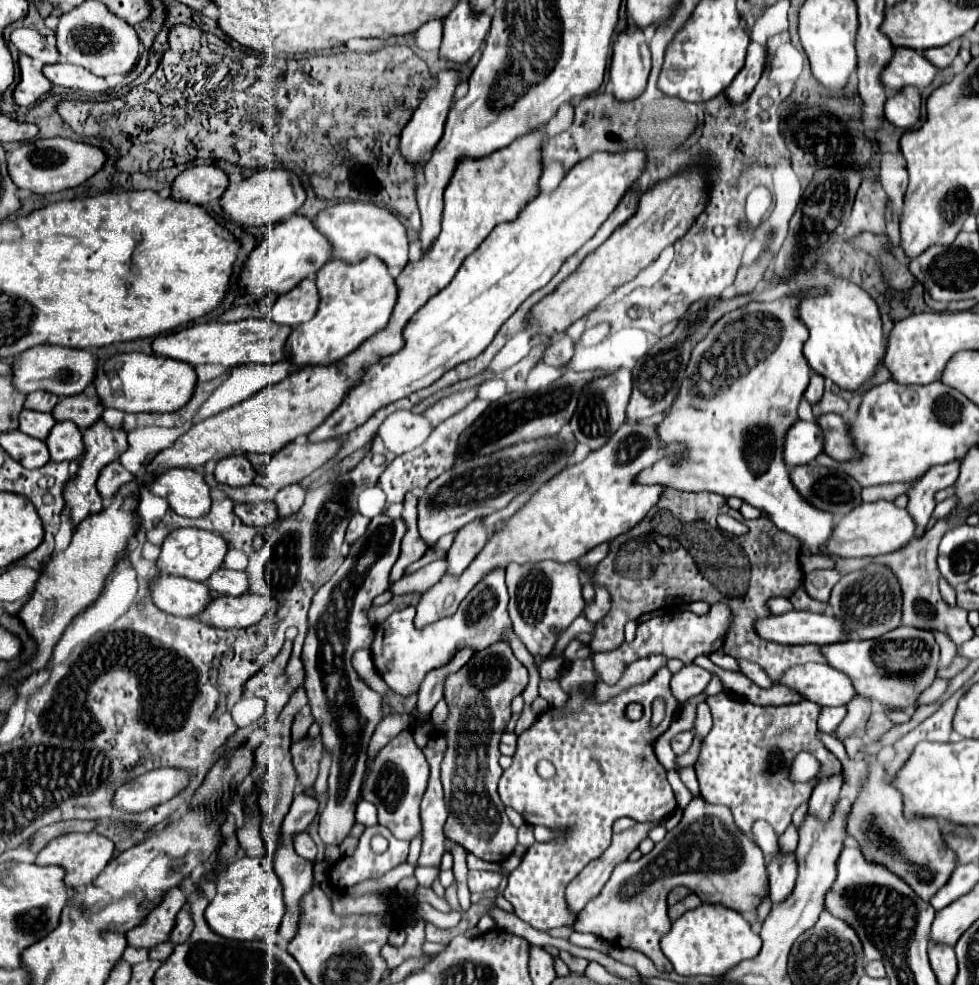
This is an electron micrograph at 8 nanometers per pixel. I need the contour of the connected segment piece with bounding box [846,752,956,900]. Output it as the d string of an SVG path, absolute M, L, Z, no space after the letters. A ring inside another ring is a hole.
M864 752L862 760L868 764L868 774L856 800L852 802L846 832L852 840L858 842L858 848L868 862L888 868L892 874L902 878L922 900L930 900L932 894L936 894L936 890L950 878L952 870L956 868L956 858L952 858L952 852L944 846L936 820L928 816L904 816L902 794L886 780L886 770L878 762L876 754Z

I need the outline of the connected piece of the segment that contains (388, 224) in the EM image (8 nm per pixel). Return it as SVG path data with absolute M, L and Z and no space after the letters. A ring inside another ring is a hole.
M340 202L328 206L318 212L318 216L314 218L314 226L320 230L324 238L328 238L332 246L332 258L336 260L342 260L346 264L358 264L366 256L378 256L388 268L392 266L404 268L408 264L406 228L394 214L376 204Z

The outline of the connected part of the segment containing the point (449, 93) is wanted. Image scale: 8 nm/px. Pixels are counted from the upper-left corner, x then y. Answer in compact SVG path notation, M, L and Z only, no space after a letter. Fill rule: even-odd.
M442 70L436 78L434 84L430 86L430 90L426 92L426 98L420 102L420 106L416 108L414 116L410 118L410 122L406 124L406 128L402 130L400 136L400 152L404 156L404 160L408 160L412 166L422 168L424 158L436 148L436 144L442 138L442 130L444 130L444 122L450 110L450 102L454 100L456 88L460 84L460 74L456 70Z

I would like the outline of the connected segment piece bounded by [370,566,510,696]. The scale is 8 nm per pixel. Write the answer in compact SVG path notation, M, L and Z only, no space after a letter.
M492 568L484 574L484 578L472 588L472 592L462 600L456 614L438 620L424 630L414 626L414 608L402 608L392 612L382 624L378 624L374 632L374 640L370 644L372 660L384 682L402 696L412 696L418 692L424 676L444 666L462 646L472 646L474 650L482 650L498 640L500 634L510 628L508 622L508 590L504 582L504 568Z

